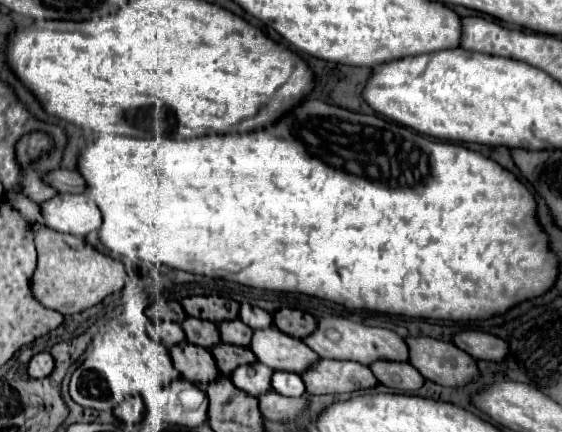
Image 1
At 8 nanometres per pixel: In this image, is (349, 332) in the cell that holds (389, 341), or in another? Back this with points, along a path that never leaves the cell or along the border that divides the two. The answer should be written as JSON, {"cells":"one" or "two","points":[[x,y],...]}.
{"cells":"one","points":[[387,338]]}

